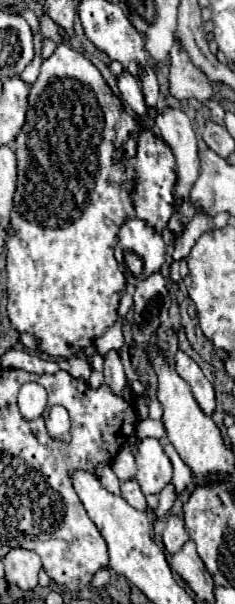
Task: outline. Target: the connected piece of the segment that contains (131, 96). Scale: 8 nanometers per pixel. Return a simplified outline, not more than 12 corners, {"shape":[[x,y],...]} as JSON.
{"shape":[[123,72],[117,78],[119,92],[129,108],[143,116],[147,112],[141,86]]}

